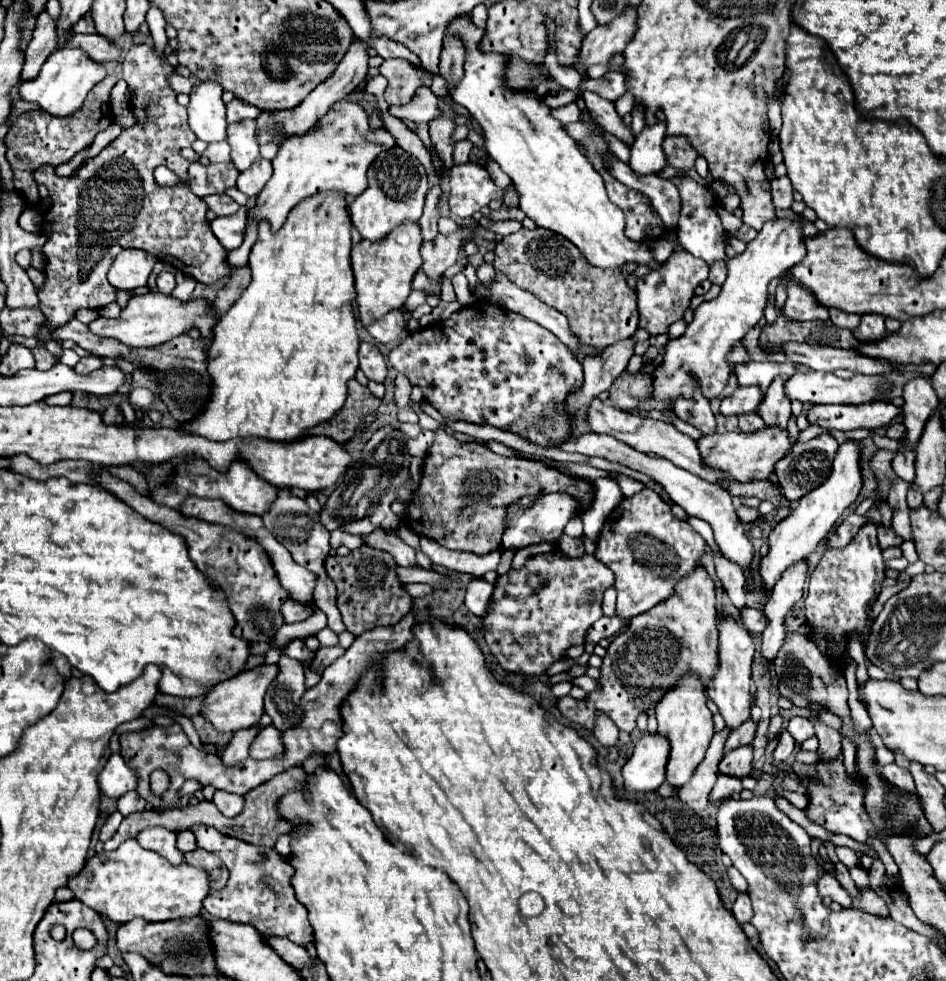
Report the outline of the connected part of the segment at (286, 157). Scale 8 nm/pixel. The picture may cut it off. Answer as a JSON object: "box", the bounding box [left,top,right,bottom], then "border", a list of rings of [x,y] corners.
{"box":[251,100,397,230],"border":[[[353,100],[335,102],[331,110],[319,118],[315,128],[299,138],[287,138],[283,148],[279,148],[273,158],[273,176],[259,194],[251,216],[255,220],[267,218],[273,230],[279,230],[293,206],[315,192],[343,190],[347,196],[355,198],[367,188],[367,168],[383,152],[395,148],[397,142],[391,132],[381,128],[371,128],[369,116]]]}

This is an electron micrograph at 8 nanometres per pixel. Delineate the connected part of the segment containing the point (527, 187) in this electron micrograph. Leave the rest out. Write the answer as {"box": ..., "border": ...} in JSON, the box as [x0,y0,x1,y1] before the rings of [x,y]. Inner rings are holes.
{"box":[447,18,653,268],"border":[[[453,18],[447,34],[457,34],[465,44],[463,78],[451,88],[453,102],[465,106],[477,120],[489,156],[513,180],[521,196],[521,210],[539,226],[559,232],[571,240],[599,268],[619,268],[625,262],[647,266],[653,262],[649,248],[625,236],[625,214],[607,200],[601,174],[579,152],[577,142],[567,134],[565,126],[551,116],[551,108],[543,104],[543,96],[535,90],[515,90],[505,84],[507,56],[481,52],[479,42],[485,30],[477,28],[471,18]]]}

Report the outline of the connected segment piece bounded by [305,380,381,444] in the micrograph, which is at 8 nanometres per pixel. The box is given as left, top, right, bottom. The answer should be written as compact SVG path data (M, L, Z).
M351 380L347 386L349 386L349 394L347 394L347 400L345 400L343 408L339 410L339 414L335 414L335 418L331 418L331 422L323 422L319 426L313 426L305 434L327 436L327 438L331 438L331 440L335 440L339 444L345 444L347 440L351 440L359 420L365 414L377 412L379 404L381 404L379 398L375 398L357 380Z

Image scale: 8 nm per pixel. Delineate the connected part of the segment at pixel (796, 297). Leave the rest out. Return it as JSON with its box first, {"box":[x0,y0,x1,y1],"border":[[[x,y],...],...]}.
{"box":[783,282,829,320],"border":[[[787,282],[787,302],[783,306],[783,312],[791,320],[827,320],[829,310],[823,310],[823,306],[815,306],[815,298],[803,290],[803,286],[791,286]]]}

